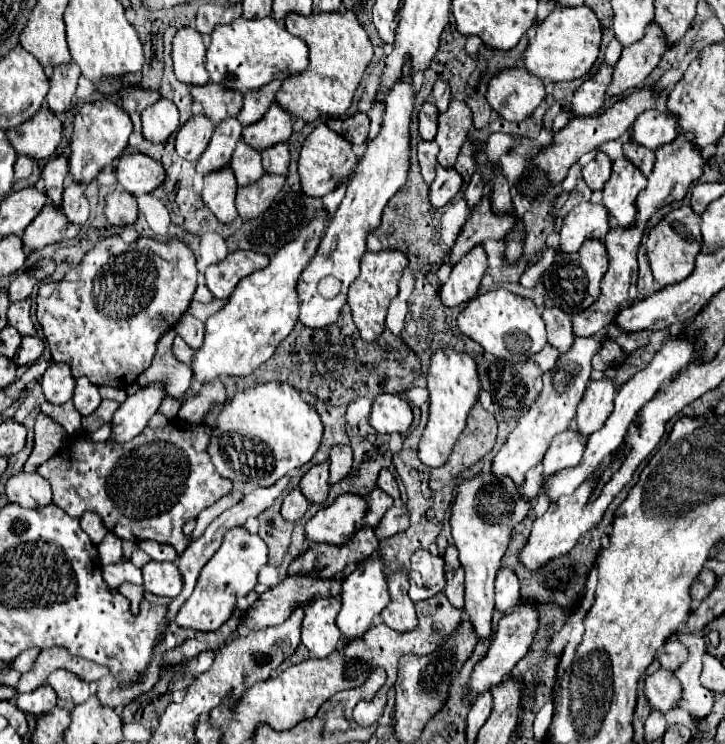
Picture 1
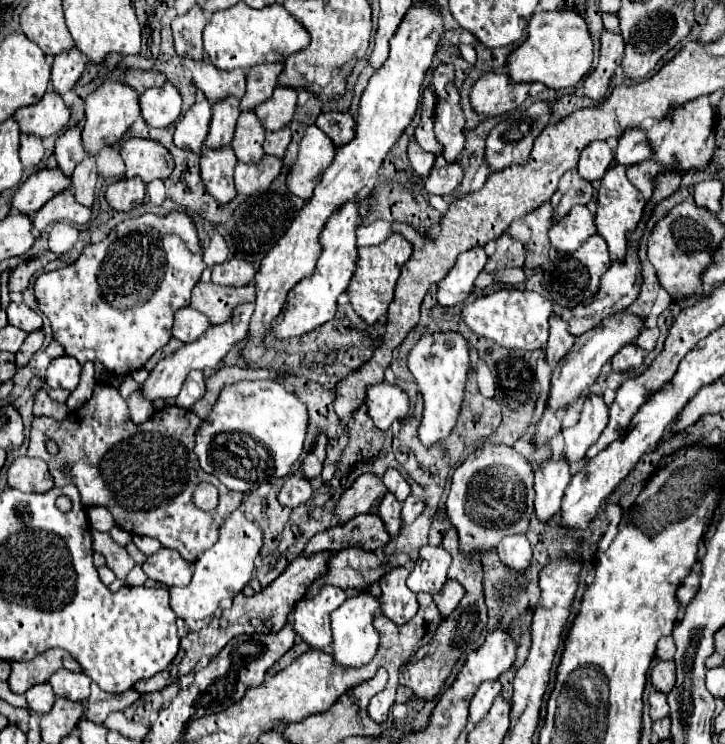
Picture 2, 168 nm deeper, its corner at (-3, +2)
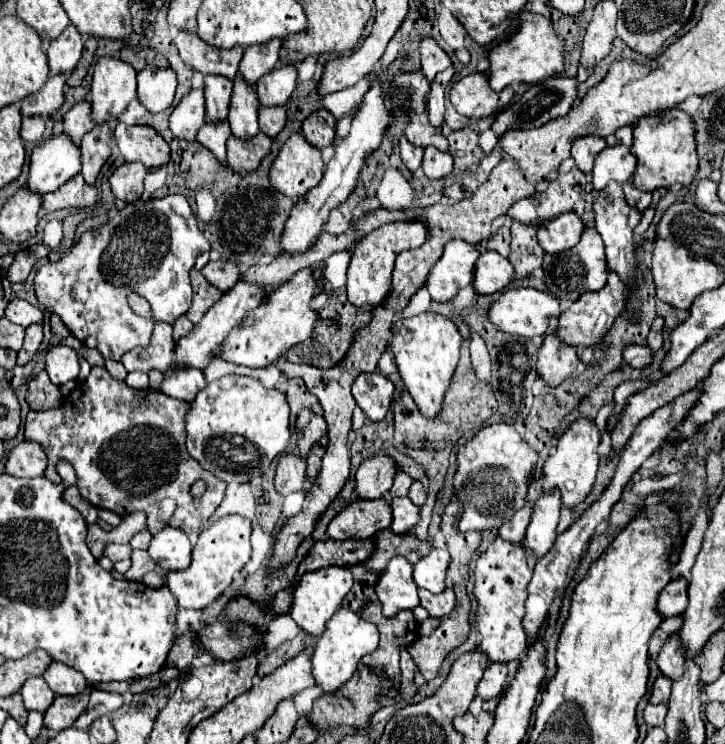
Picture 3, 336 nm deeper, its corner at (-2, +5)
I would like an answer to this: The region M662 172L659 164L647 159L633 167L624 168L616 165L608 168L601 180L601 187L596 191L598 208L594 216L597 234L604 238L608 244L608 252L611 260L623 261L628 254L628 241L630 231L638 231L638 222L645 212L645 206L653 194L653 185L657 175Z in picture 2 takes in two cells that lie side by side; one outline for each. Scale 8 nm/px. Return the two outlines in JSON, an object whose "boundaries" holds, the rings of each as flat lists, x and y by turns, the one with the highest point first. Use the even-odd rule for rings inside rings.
{"boundaries":[[[650,158,642,163,638,163,638,165,627,168,626,178,638,189,642,197,649,202,654,191,654,181,661,172,659,164]],[[616,165,608,168,601,180,601,187,596,191,598,208,594,216,597,234,604,238,608,244,608,252,611,260,623,261,628,254,628,241,630,231,638,231,638,222,645,212,647,201,642,194,626,178,627,168,622,165]]]}

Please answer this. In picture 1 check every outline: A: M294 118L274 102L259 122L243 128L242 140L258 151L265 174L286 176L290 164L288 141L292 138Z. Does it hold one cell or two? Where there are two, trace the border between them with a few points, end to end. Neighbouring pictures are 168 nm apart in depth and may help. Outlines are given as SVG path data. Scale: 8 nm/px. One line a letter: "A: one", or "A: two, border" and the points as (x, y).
A: two, border (287, 143), (279, 142), (273, 144), (265, 148), (261, 153)

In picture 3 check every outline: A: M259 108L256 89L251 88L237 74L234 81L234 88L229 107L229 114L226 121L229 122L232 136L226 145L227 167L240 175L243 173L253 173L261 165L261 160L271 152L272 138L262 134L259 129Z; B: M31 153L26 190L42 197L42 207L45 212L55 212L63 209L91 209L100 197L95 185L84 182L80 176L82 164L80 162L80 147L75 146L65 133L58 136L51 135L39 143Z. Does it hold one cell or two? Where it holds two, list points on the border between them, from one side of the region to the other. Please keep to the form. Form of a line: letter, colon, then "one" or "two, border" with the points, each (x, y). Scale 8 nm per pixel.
A: two, border (259, 131), (251, 140), (241, 140), (238, 137), (232, 136)
B: two, border (79, 174), (77, 173), (71, 177), (61, 187), (48, 191), (42, 197)

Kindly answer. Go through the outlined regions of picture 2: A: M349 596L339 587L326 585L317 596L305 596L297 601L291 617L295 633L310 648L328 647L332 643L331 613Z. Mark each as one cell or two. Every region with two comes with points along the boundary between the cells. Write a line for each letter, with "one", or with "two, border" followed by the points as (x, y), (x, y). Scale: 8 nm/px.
A: one

